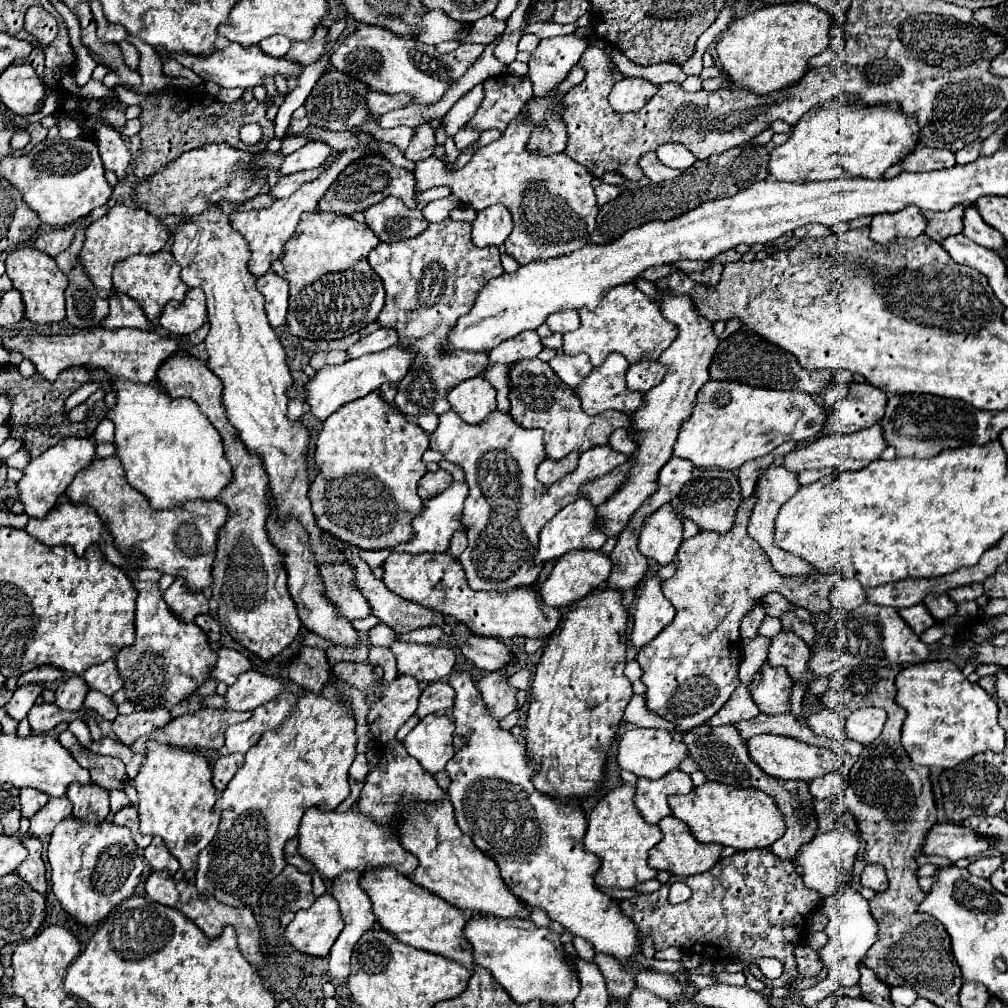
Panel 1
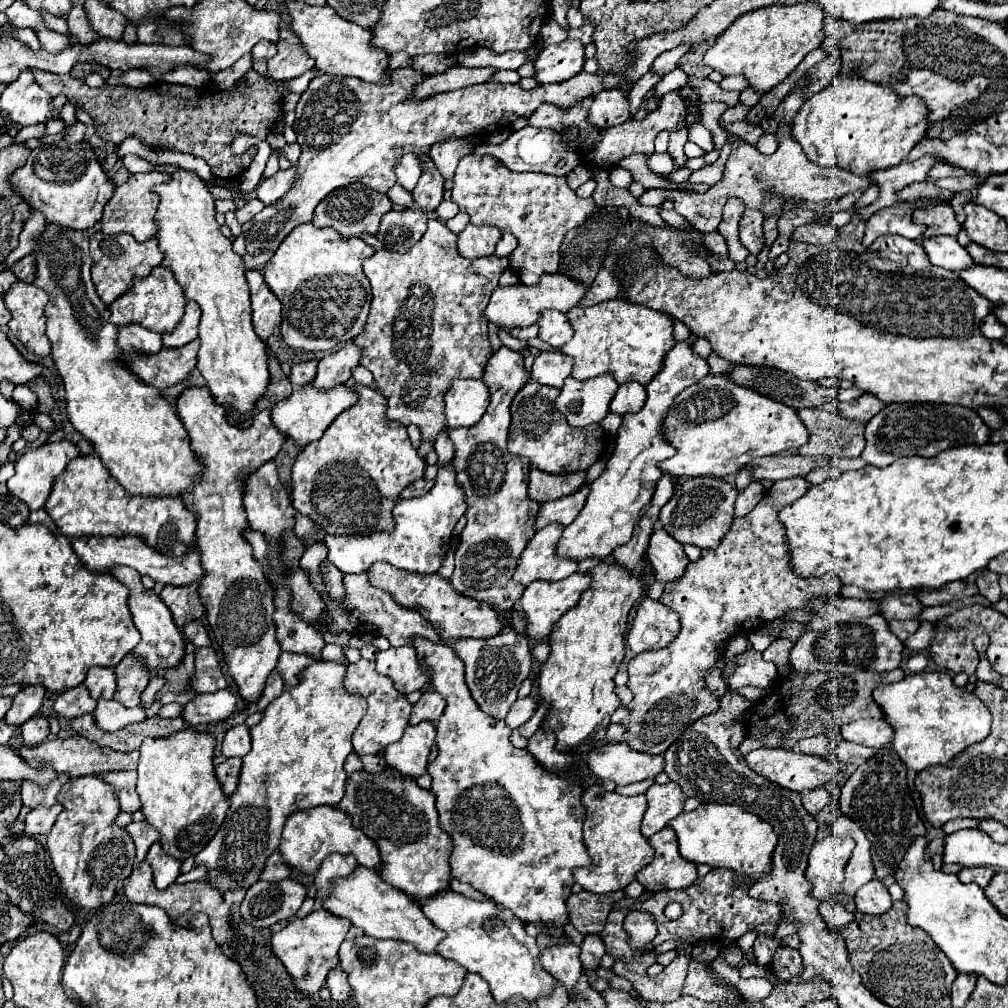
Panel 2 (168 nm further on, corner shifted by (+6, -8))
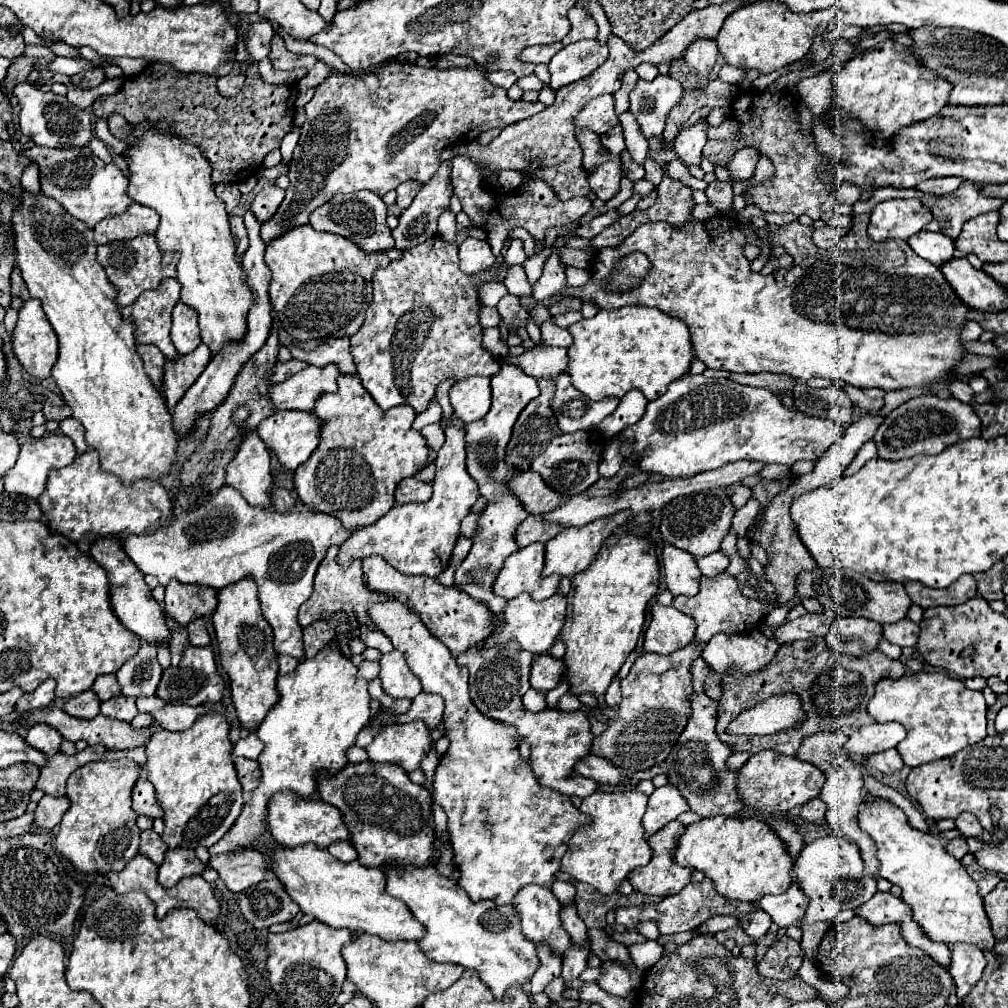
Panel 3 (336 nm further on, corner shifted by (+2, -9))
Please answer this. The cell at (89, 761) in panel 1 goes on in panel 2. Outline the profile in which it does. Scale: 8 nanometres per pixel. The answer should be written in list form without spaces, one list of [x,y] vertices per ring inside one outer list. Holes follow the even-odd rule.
[[[115,771],[115,773],[99,773],[97,777],[101,777],[107,785],[113,787],[119,803],[121,803],[121,811],[133,813],[141,807],[139,803],[139,795],[135,791],[135,781],[137,781],[137,773],[135,771]]]

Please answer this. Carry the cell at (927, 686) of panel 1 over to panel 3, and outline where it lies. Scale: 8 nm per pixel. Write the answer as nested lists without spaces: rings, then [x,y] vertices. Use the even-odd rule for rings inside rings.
[[[911,672],[897,680],[885,678],[877,682],[867,712],[877,722],[899,722],[905,726],[907,738],[899,742],[897,750],[909,768],[949,758],[987,736],[987,704],[983,694],[969,690],[963,680],[943,672]]]

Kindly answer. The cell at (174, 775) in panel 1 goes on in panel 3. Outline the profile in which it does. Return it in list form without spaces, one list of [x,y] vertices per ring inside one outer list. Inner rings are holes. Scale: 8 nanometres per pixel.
[[[203,714],[183,732],[153,732],[147,742],[147,780],[157,790],[157,800],[165,810],[165,832],[161,838],[169,848],[211,848],[219,842],[243,808],[241,784],[231,760],[227,718]]]

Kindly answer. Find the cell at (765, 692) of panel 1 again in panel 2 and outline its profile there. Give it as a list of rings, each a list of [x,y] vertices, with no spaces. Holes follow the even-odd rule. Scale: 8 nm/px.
[[[749,649],[737,659],[737,669],[729,677],[729,687],[769,689],[773,681],[777,681],[777,667],[773,663],[767,663],[755,649]]]

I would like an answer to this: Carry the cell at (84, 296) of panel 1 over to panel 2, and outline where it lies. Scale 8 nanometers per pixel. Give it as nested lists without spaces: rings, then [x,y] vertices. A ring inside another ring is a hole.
[[[47,225],[43,235],[37,241],[37,249],[33,251],[37,257],[37,279],[35,285],[47,291],[49,305],[45,309],[47,321],[47,337],[51,341],[51,355],[55,367],[65,385],[67,399],[67,417],[73,427],[93,443],[95,453],[101,457],[103,465],[117,479],[117,483],[129,495],[143,497],[177,497],[201,477],[201,463],[197,461],[189,435],[185,433],[179,415],[173,411],[169,401],[155,389],[141,383],[131,371],[127,371],[119,363],[119,349],[115,345],[117,325],[109,323],[109,309],[99,299],[95,285],[91,281],[91,257],[89,257],[89,241],[85,231],[63,229],[59,225]]]

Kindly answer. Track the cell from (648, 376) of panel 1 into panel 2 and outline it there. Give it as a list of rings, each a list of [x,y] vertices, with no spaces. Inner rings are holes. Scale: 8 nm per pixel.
[[[637,381],[619,385],[619,389],[617,389],[617,393],[615,393],[613,401],[611,401],[611,411],[619,413],[619,415],[637,413],[643,407],[645,399],[647,399],[645,385],[637,383]]]

